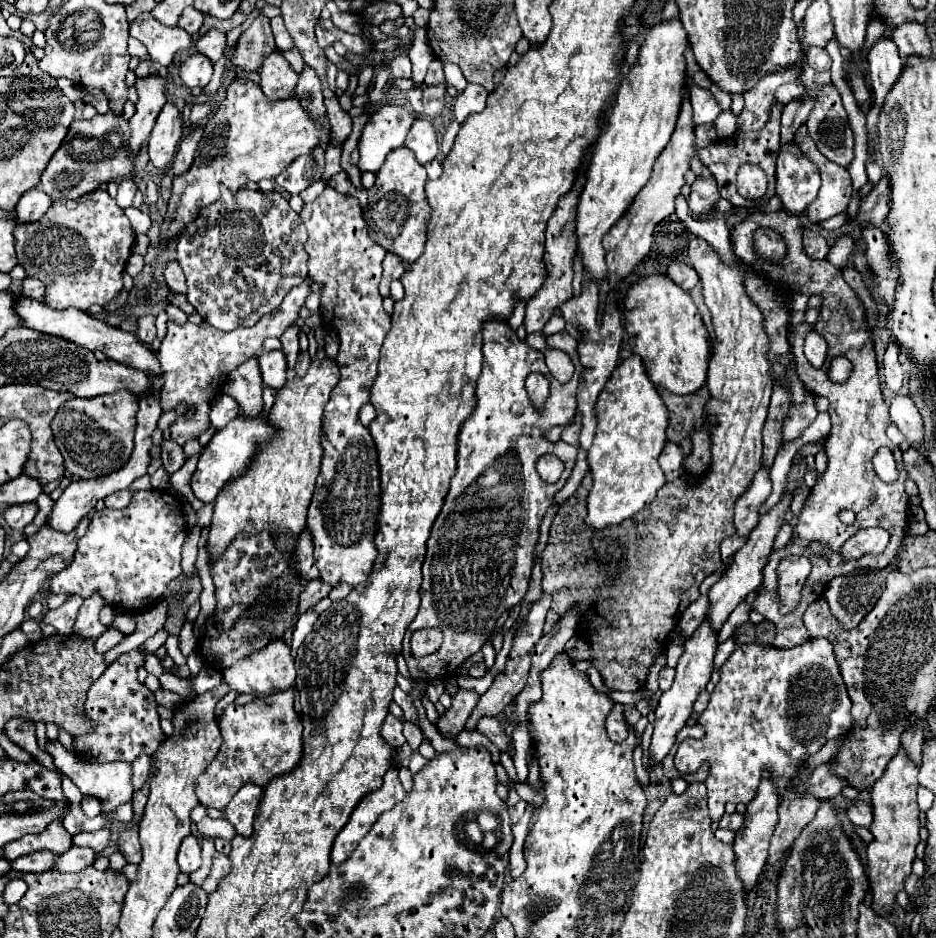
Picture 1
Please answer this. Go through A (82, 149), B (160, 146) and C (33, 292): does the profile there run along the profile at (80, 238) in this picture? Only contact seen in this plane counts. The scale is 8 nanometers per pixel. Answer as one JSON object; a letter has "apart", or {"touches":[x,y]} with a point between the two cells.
{"A":{"touches":[77,198]},"B":"apart","C":{"touches":[39,281]}}

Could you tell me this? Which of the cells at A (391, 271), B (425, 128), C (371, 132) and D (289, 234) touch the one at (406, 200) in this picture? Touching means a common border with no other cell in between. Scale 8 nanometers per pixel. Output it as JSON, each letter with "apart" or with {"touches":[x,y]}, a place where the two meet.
{"A":{"touches":[398,256]},"B":{"touches":[414,155]},"C":{"touches":[387,156]},"D":"apart"}

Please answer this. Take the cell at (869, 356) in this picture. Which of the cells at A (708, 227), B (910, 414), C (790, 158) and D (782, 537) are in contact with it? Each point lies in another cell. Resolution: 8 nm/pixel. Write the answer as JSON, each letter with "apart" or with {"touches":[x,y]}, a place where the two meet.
{"A":{"touches":[731,247]},"B":{"touches":[888,415]},"C":{"touches":[790,214]},"D":{"touches":[786,543]}}

